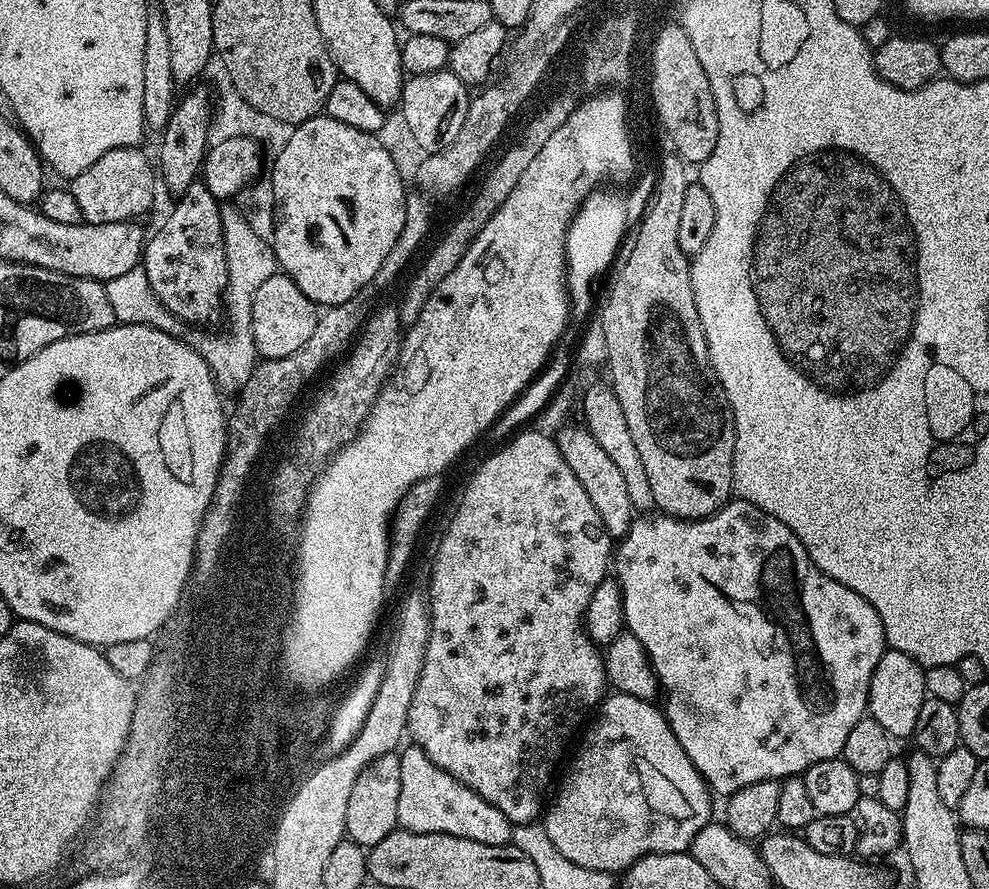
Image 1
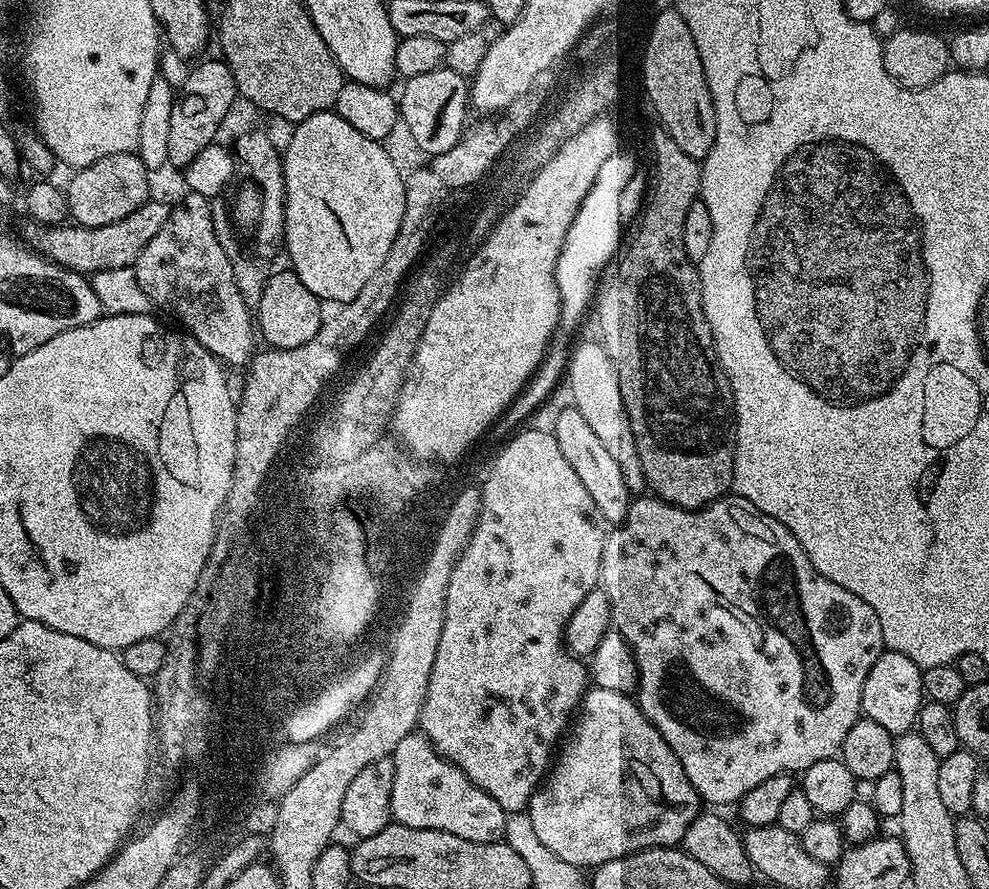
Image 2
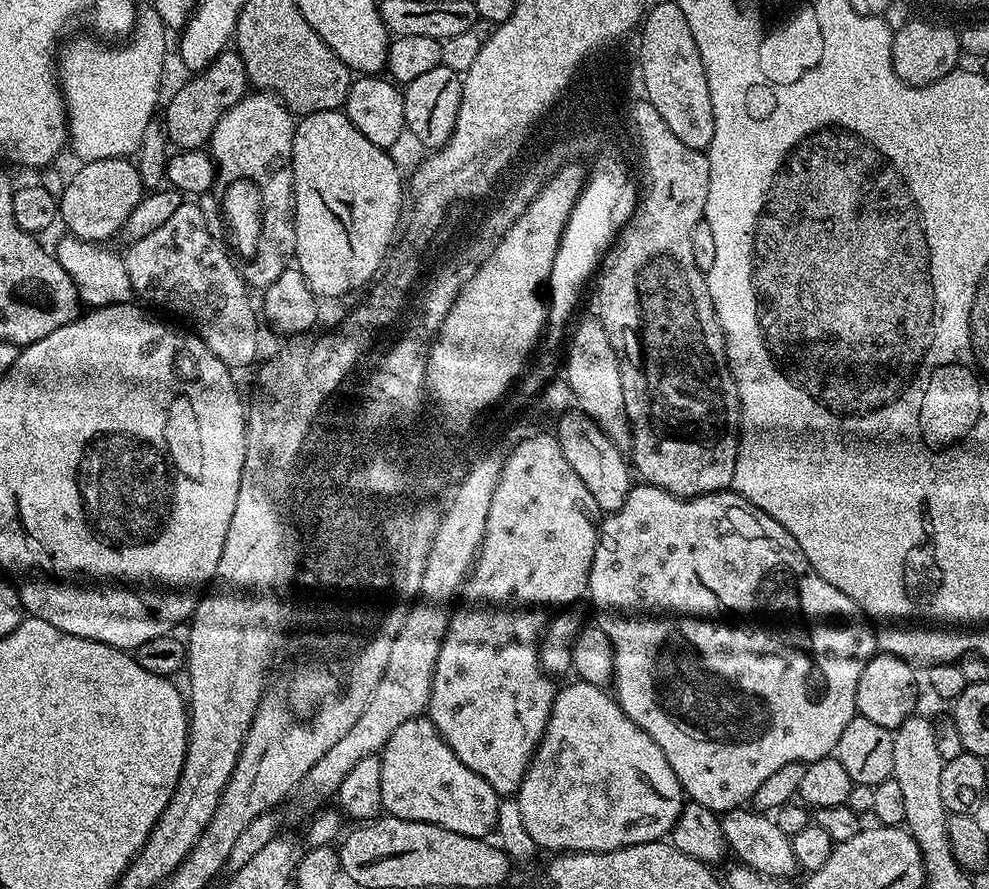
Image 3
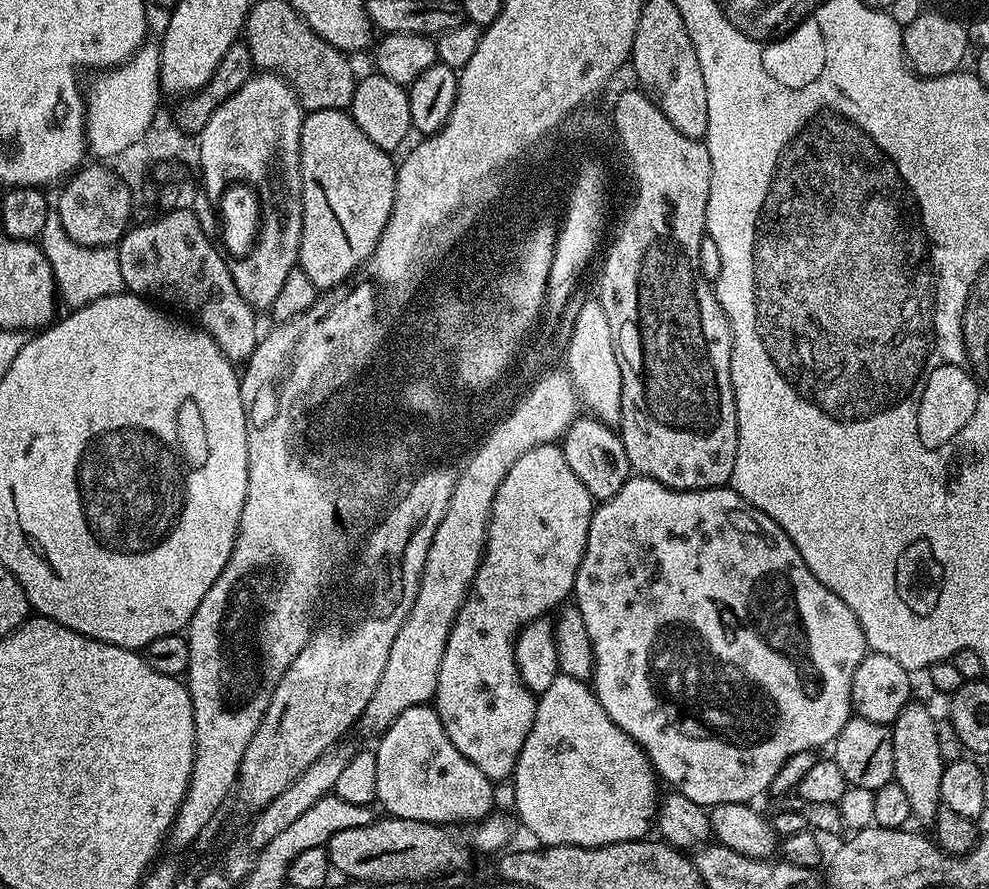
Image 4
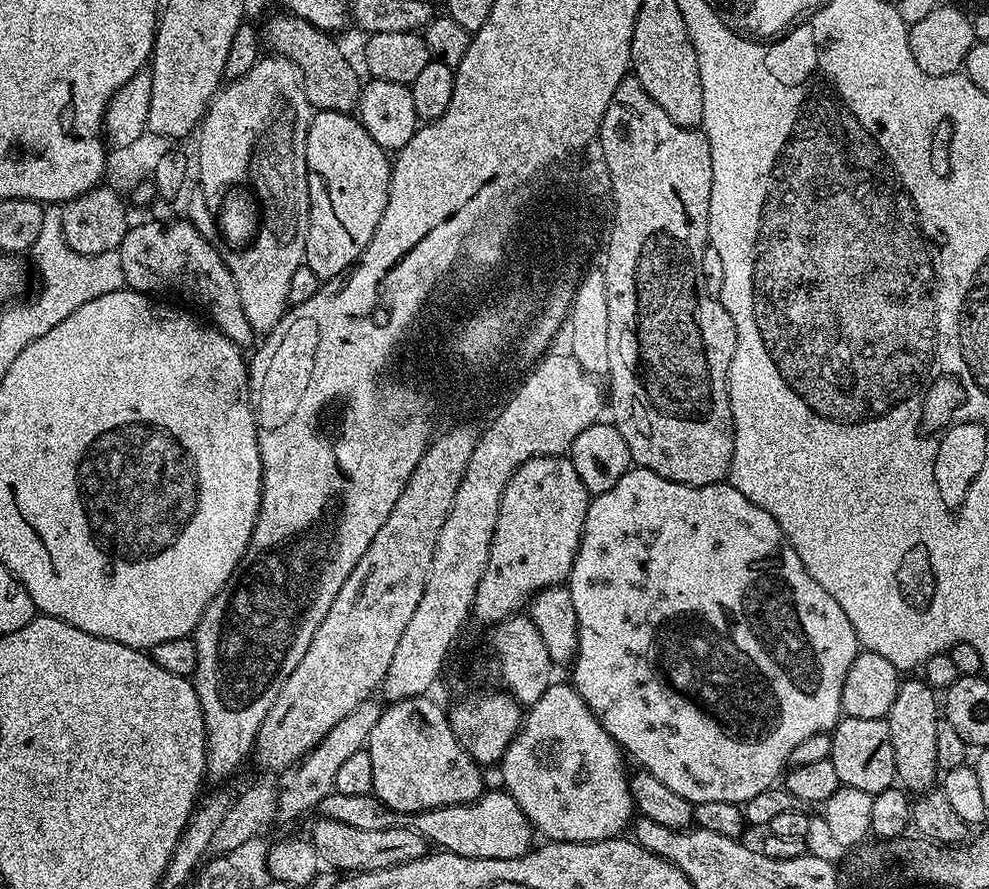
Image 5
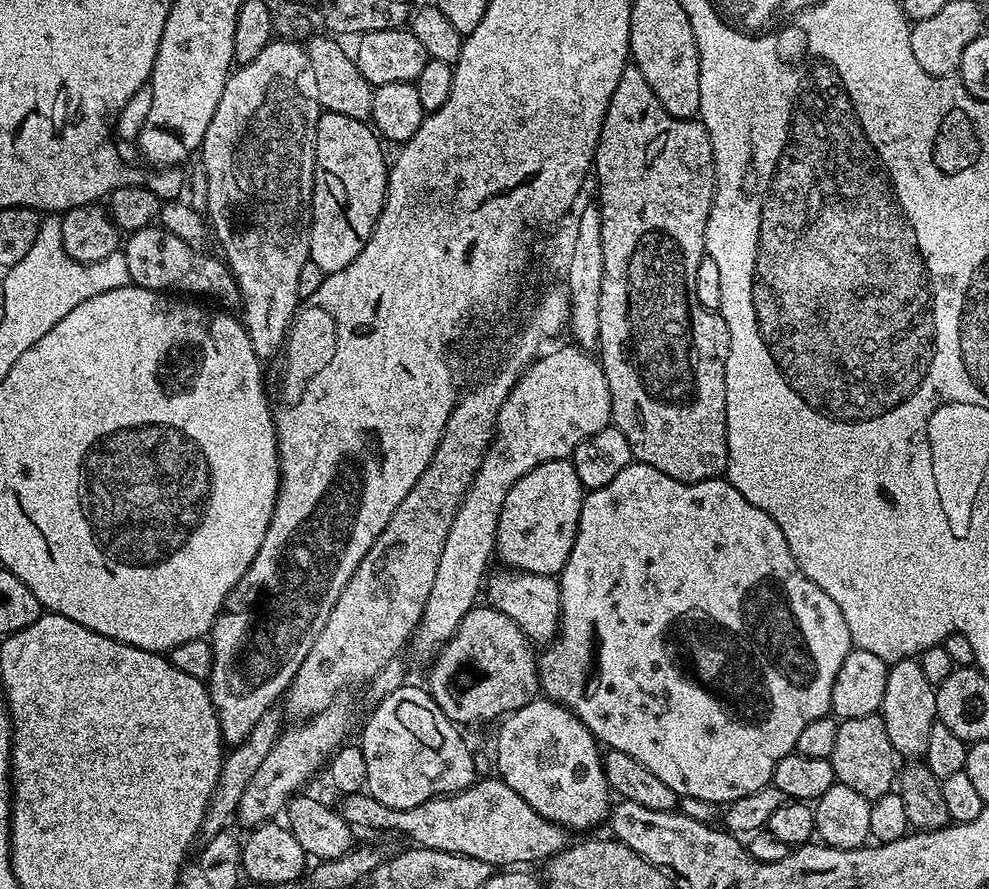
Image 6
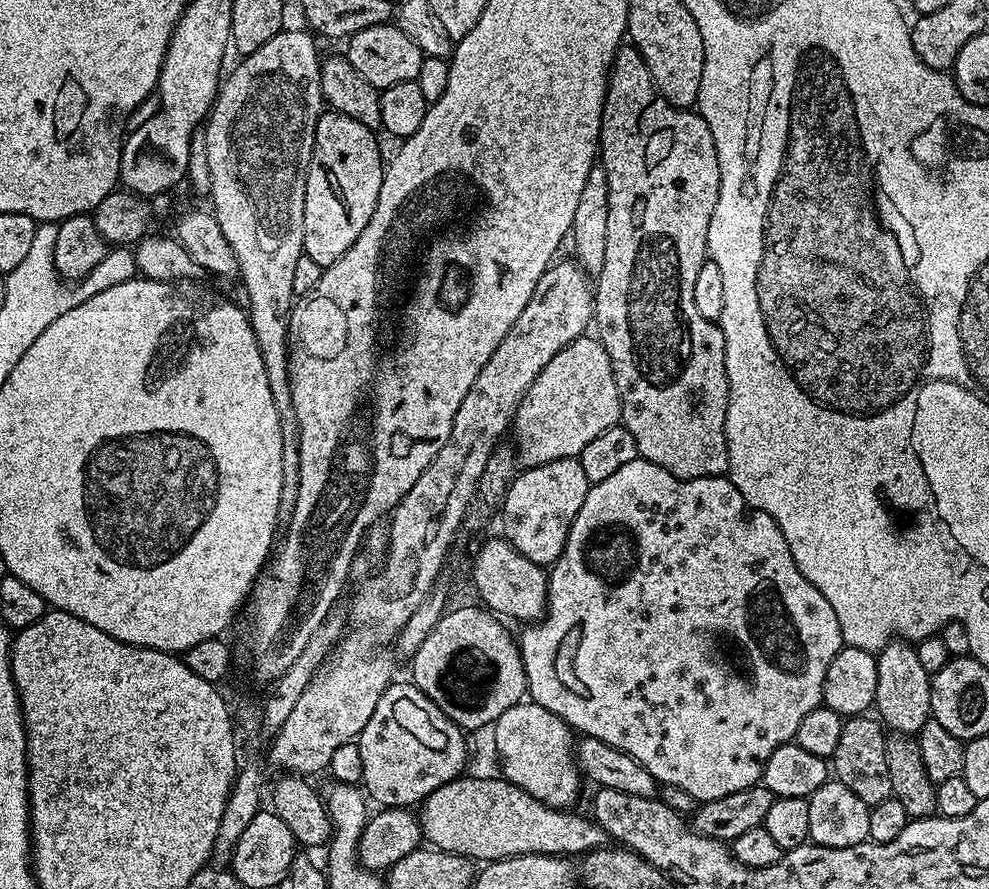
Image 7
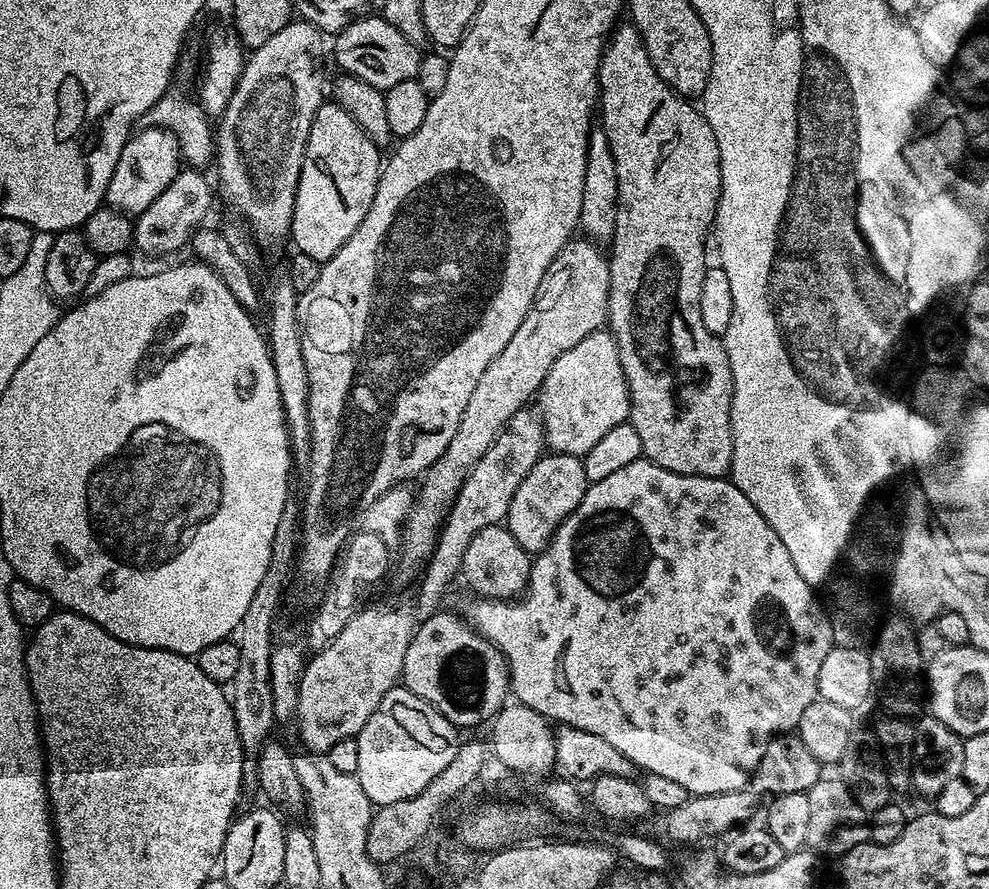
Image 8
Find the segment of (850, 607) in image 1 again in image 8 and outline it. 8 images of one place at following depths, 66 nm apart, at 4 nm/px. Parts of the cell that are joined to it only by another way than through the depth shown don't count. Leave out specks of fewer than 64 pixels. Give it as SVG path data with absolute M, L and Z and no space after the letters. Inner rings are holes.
M641 458L630 462L630 466L622 466L622 470L618 470L615 474L609 474L607 478L602 478L602 482L589 483L582 502L578 502L575 510L560 523L544 551L533 559L528 586L519 598L510 600L473 599L474 602L466 613L466 619L481 636L486 637L504 655L504 661L508 664L510 692L519 703L548 717L549 721L555 722L557 725L569 724L571 728L586 730L590 734L598 734L598 738L606 738L606 742L610 742L610 746L614 746L614 750L626 754L626 758L630 758L630 762L634 762L641 773L662 774L664 777L680 783L691 795L701 796L702 794L726 794L730 790L749 787L752 776L756 773L758 762L762 762L762 750L766 750L768 741L774 736L783 736L796 729L798 718L802 718L806 706L810 706L810 702L818 699L818 670L822 666L826 654L830 654L830 650L834 647L834 637L829 613L826 608L824 612L824 608L816 596L819 595L808 585L806 578L802 578L802 574L798 574L798 566L794 566L794 558L790 558L790 550L786 550L786 546L782 546L782 538L778 538L778 534L774 534L770 522L766 522L766 518L762 518L762 514L758 514L758 510L754 510L750 498L746 498L746 494L742 494L742 490L738 490L738 486L734 486L731 479L718 476L674 474L654 462Z

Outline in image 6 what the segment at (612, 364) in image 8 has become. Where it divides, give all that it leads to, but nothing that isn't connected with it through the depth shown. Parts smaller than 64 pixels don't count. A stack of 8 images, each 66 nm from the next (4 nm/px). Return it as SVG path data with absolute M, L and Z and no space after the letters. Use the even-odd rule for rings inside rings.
M579 346L571 347L556 348L553 352L545 351L539 358L533 360L520 373L506 402L502 402L502 410L496 423L496 435L492 437L492 443L484 451L484 457L478 466L476 476L472 479L472 485L466 490L454 514L450 534L446 534L446 542L442 546L442 558L438 558L438 574L434 574L434 587L430 590L430 598L426 598L426 610L420 619L420 627L410 640L410 650L412 648L413 654L420 660L431 661L454 634L464 615L471 608L477 607L476 595L479 592L481 595L490 572L488 563L494 560L498 518L502 514L502 502L506 502L510 486L514 486L514 482L518 482L522 474L534 470L534 466L542 462L569 459L573 450L583 440L598 434L598 430L609 427L612 419L612 399L604 367L591 351Z

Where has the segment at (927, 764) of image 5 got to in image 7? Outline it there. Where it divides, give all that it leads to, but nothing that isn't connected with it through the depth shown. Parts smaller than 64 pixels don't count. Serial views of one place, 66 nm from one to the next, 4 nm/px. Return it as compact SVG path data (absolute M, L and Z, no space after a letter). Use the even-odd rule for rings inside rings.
M899 638L892 641L876 656L878 690L875 711L892 732L916 736L932 714L932 682L929 672L918 662L918 654L911 643Z

